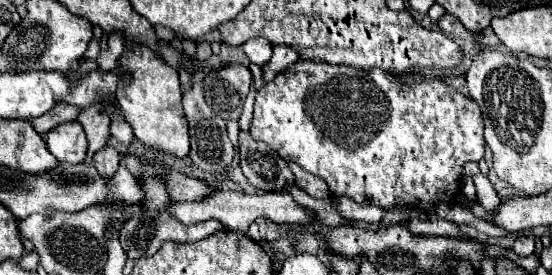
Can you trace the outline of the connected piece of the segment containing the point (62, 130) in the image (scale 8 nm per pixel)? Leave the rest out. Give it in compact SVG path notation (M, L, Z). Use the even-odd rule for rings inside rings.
M66 122L56 128L52 128L46 136L46 146L60 162L68 164L80 164L86 158L88 142L82 126L78 122Z

